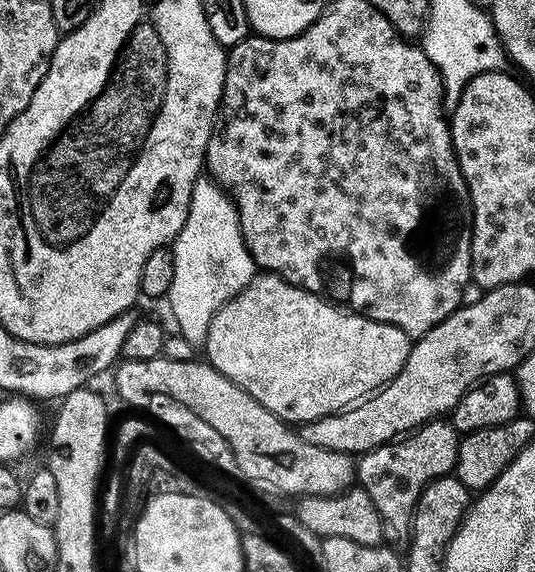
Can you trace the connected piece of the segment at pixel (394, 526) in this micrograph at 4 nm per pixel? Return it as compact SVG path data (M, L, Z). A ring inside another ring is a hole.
M442 417L432 419L430 423L424 423L422 427L409 432L408 435L398 438L392 443L384 443L381 447L366 451L356 460L356 482L365 490L367 497L371 497L375 509L379 509L381 514L384 546L398 553L403 553L408 549L415 505L419 501L423 489L432 479L448 475L456 468L460 444L461 435L453 428L452 422L448 418Z

